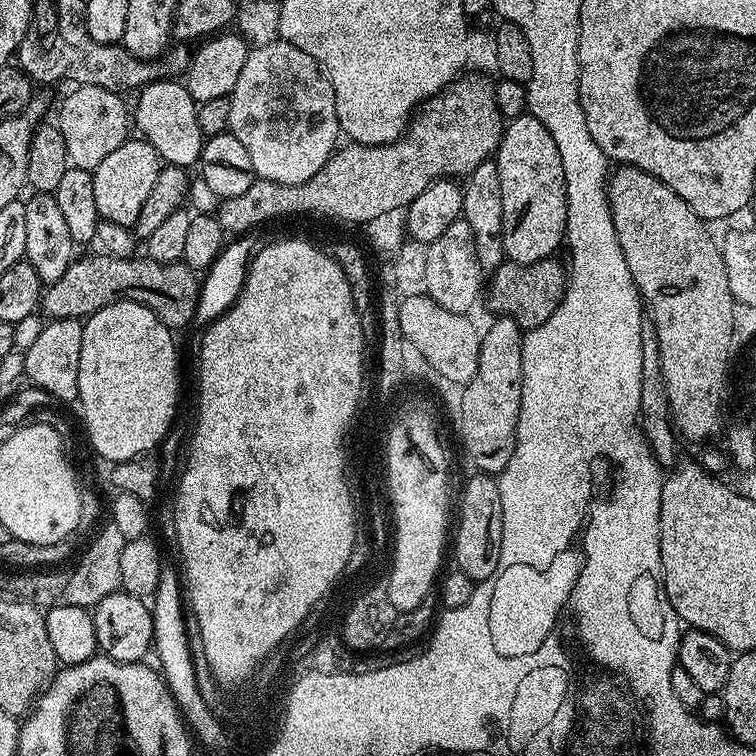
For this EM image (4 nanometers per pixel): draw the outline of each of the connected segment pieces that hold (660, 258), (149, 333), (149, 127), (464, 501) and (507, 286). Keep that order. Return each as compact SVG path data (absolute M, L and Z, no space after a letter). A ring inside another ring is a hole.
M620 166L609 175L608 178L608 200L612 203L612 217L614 218L614 230L618 234L618 246L622 246L622 254L626 254L626 266L630 266L630 274L634 278L637 290L640 291L640 299L646 309L647 319L654 322L654 330L658 332L658 354L662 360L662 378L666 378L666 394L670 398L670 410L672 411L672 422L677 433L680 432L688 440L701 440L702 442L711 441L709 432L716 430L716 403L720 395L720 385L729 379L728 374L728 355L733 355L734 349L731 346L731 336L734 330L734 322L738 318L738 303L731 296L729 279L726 276L726 262L723 261L721 245L718 240L708 233L709 225L666 182L654 178L641 168L629 168Z
M129 300L114 302L102 310L98 310L92 316L87 317L83 321L83 325L82 354L78 358L78 405L80 404L80 412L84 415L82 425L87 443L93 449L96 447L97 454L105 456L103 459L108 462L119 462L135 456L155 453L173 427L171 424L172 419L176 416L176 403L180 400L180 360L176 357L176 340L172 337L175 336L173 329L167 328L146 306Z
M161 78L145 84L139 89L134 104L134 128L141 137L147 140L150 146L160 156L165 165L173 168L191 169L200 159L200 151L204 149L206 137L198 126L198 107L196 99L187 90L179 79Z
M472 474L460 496L460 521L454 524L455 567L473 582L488 580L498 570L502 546L502 498L499 483L488 474Z
M549 258L529 264L505 262L498 265L486 284L486 300L488 296L493 313L510 317L522 330L542 326L542 322L546 322L546 318L558 310L564 297L564 287L568 285L565 265L563 268L558 261Z

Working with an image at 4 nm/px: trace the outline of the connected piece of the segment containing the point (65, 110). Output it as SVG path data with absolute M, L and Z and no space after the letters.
M82 84L71 90L73 92L60 104L58 119L62 138L66 138L68 163L74 168L94 170L102 158L107 158L129 140L130 108L124 105L125 97L121 93L111 92L102 86Z

